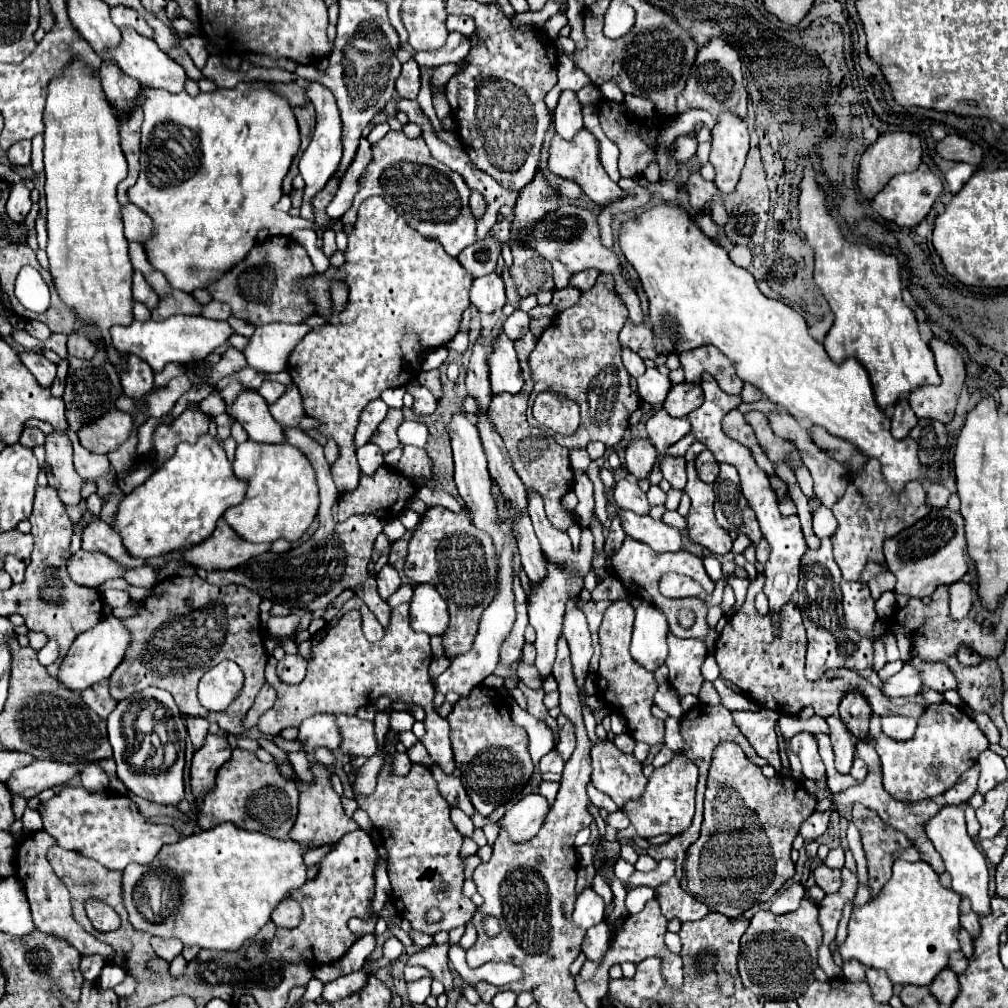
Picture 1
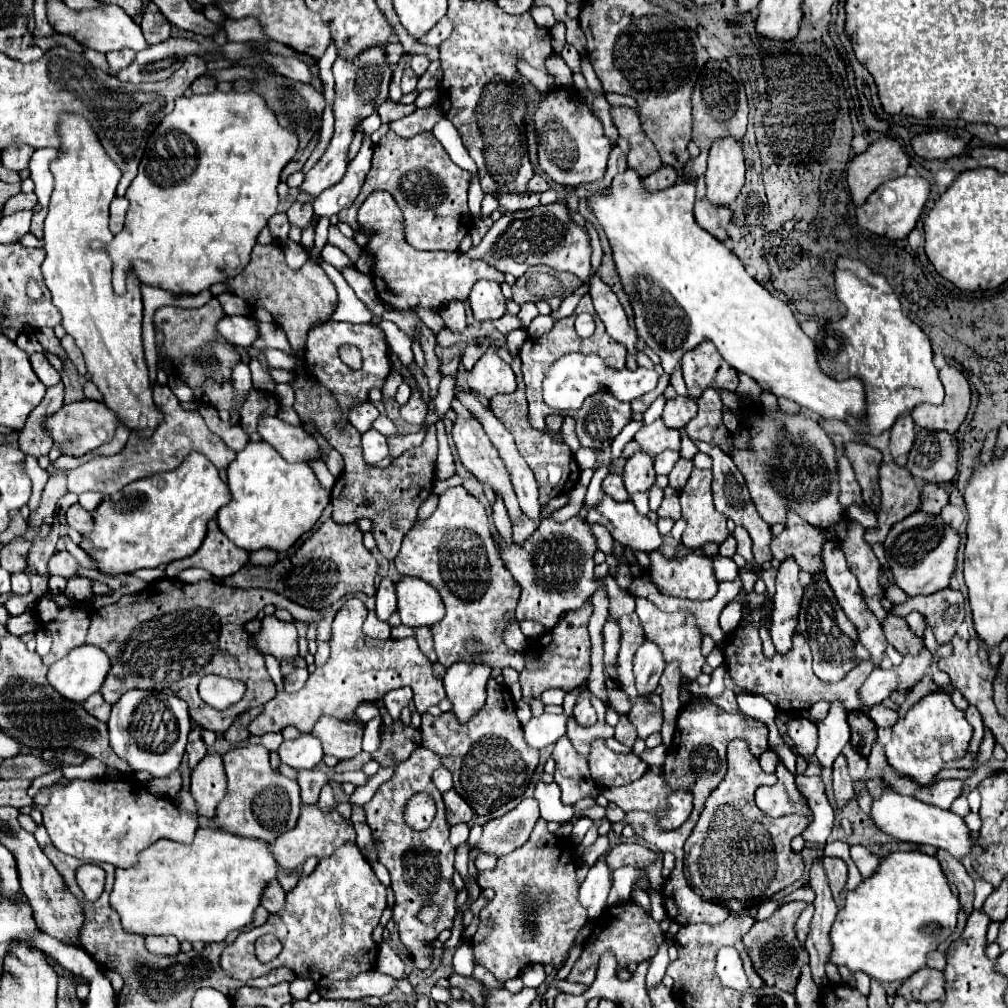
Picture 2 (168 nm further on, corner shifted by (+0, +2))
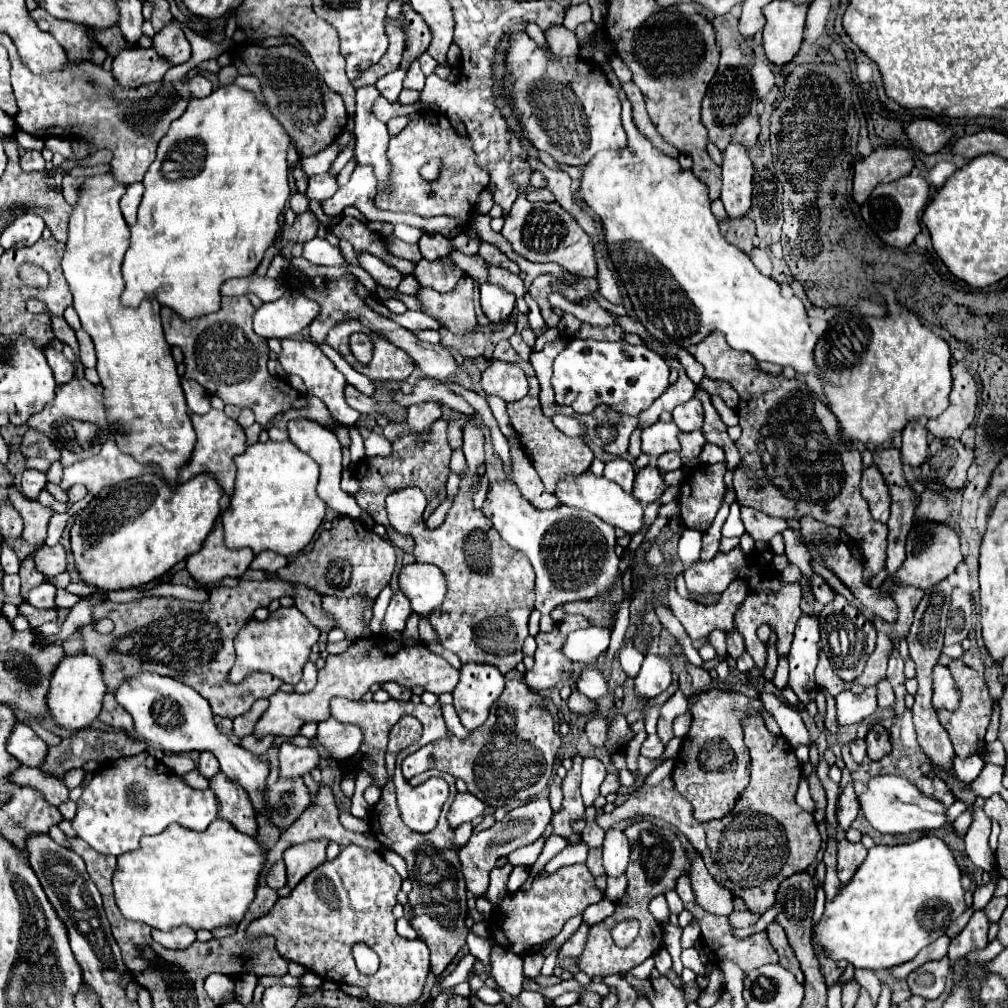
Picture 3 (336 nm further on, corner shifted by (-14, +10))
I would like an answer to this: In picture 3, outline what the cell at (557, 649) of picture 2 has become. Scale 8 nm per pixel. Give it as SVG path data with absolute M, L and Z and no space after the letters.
M567 615L565 621L555 625L551 633L537 633L535 665L529 673L525 673L525 683L531 691L539 693L555 687L561 681L571 679L573 661L567 661L567 657L563 657L563 641L567 639L567 633L573 633L573 629L583 629L591 625L593 623L587 617Z

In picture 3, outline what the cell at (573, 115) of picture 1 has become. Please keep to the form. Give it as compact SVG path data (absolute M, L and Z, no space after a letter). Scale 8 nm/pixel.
M551 27L547 31L547 43L549 43L551 53L557 57L577 57L579 55L575 33L565 27Z

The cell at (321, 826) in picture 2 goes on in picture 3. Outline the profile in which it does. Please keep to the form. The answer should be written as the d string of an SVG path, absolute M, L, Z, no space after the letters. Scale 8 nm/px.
M315 839L315 841L305 841L285 849L283 859L287 865L289 887L295 887L307 873L311 873L315 867L319 867L325 861L327 845L329 845L329 839Z

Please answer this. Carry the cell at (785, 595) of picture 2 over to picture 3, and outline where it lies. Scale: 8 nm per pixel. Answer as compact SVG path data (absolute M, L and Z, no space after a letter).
M803 613L795 627L795 639L789 651L789 687L795 691L795 695L804 704L811 719L817 715L815 707L815 693L818 688L813 679L813 671L817 667L819 657L819 625L817 617Z

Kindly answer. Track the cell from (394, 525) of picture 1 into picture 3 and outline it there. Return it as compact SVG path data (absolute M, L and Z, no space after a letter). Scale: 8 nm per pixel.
M293 419L287 423L287 431L289 431L289 439L301 449L305 451L307 455L311 455L313 461L319 463L321 467L321 477L319 477L319 485L317 485L317 493L319 497L331 507L335 509L337 513L341 515L347 515L351 519L361 519L363 515L363 509L355 503L355 499L345 493L341 487L339 487L339 481L341 481L341 471L343 471L343 465L341 465L341 443L337 439L337 435L309 419Z

